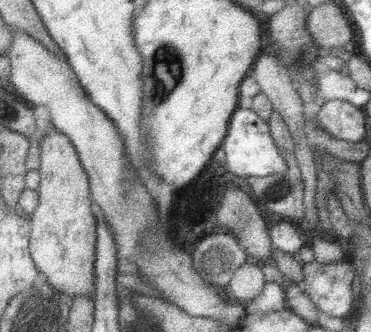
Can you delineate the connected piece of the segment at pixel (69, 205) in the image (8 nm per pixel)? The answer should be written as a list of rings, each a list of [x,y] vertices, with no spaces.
[[[50,127],[46,131],[46,137],[40,143],[40,189],[38,193],[38,207],[32,215],[28,215],[28,221],[32,223],[32,231],[30,231],[30,257],[34,261],[34,267],[38,273],[46,275],[46,283],[48,289],[54,289],[56,293],[60,293],[62,297],[74,299],[78,295],[86,295],[92,297],[94,295],[94,259],[96,259],[96,217],[92,215],[90,209],[90,183],[88,183],[88,175],[82,169],[82,163],[78,159],[78,153],[74,149],[74,145],[68,141],[66,135],[56,135],[54,129]]]

